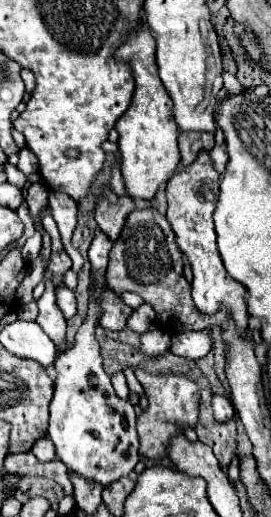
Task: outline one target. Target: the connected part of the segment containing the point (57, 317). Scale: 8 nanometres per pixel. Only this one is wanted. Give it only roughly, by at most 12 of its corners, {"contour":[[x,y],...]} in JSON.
{"contour":[[45,282],[37,322],[65,350],[65,322],[55,304],[55,286]]}

